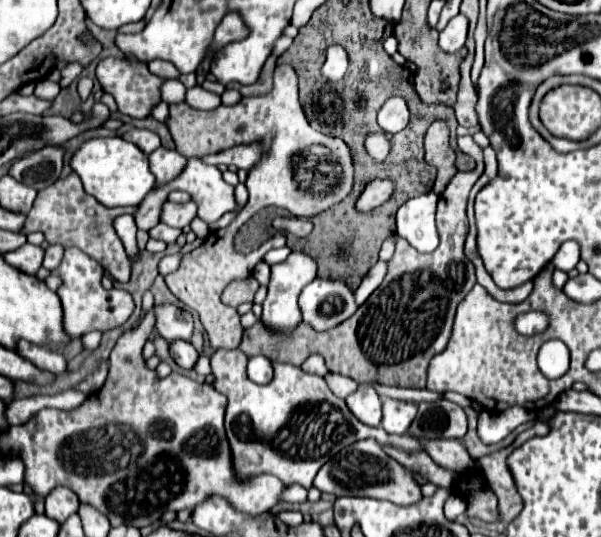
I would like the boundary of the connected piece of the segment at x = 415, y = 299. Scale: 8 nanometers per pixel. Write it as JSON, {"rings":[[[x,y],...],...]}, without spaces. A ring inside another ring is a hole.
{"rings":[[[472,136],[458,138],[458,146],[464,154],[472,156],[476,162],[476,168],[470,172],[458,172],[446,186],[444,194],[438,200],[438,212],[436,212],[436,226],[440,234],[440,244],[434,252],[422,252],[424,246],[428,246],[426,240],[422,240],[422,228],[398,228],[396,224],[395,238],[396,250],[392,260],[388,262],[388,274],[384,282],[372,292],[372,296],[346,320],[342,326],[336,326],[328,332],[314,332],[308,324],[302,322],[290,336],[276,336],[270,334],[262,322],[256,322],[252,328],[244,330],[240,348],[246,352],[246,356],[264,354],[278,362],[292,362],[302,364],[310,354],[318,352],[324,356],[326,366],[330,372],[338,372],[342,376],[350,376],[358,384],[378,380],[382,384],[390,386],[404,386],[404,388],[426,388],[426,374],[430,360],[442,352],[450,340],[452,334],[452,322],[458,302],[470,292],[470,288],[476,284],[474,276],[474,264],[464,254],[464,240],[468,234],[468,218],[466,218],[466,200],[470,194],[470,188],[476,184],[476,180],[484,172],[484,158],[482,148],[474,142]]]}

